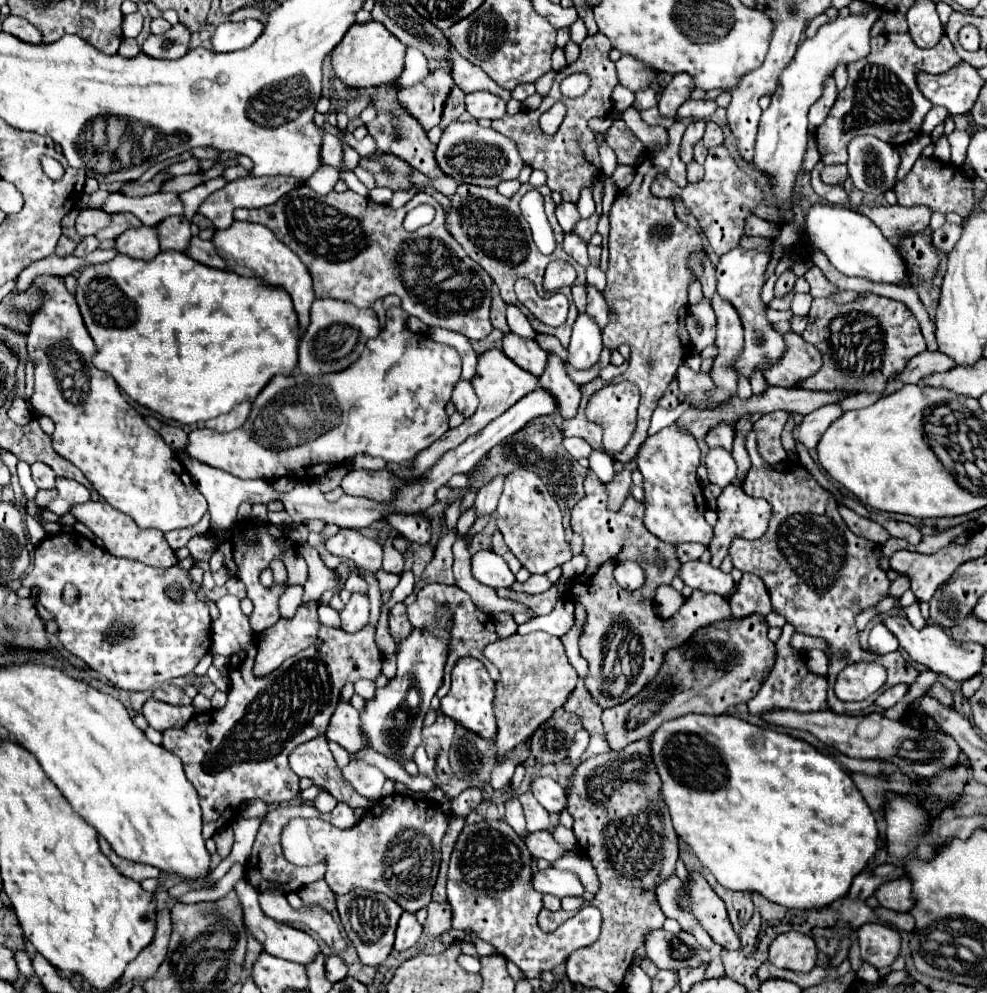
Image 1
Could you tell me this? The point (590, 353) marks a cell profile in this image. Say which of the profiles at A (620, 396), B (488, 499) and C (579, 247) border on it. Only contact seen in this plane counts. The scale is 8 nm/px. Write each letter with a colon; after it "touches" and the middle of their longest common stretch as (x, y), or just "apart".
A: apart
B: apart
C: apart

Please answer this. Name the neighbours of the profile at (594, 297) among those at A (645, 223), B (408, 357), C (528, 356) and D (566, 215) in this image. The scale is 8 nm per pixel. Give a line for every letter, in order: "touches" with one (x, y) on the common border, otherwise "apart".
A: touches (607, 311)
B: apart
C: apart
D: apart

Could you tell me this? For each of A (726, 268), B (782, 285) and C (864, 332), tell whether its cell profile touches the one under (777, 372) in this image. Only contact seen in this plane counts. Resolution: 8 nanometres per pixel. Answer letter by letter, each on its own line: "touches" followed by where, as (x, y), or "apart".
A: touches (779, 357)
B: apart
C: touches (819, 354)

